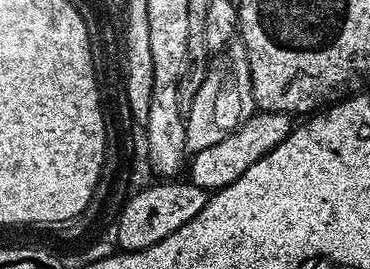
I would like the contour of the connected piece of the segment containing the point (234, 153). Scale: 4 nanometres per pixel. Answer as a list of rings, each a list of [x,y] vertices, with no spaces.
[[[259,111],[246,119],[233,133],[229,133],[223,141],[209,145],[209,149],[194,152],[189,159],[189,181],[193,185],[203,187],[208,193],[214,193],[219,188],[237,181],[253,161],[265,157],[278,143],[285,141],[285,137],[293,130],[293,119],[290,115],[283,115],[280,111]]]

